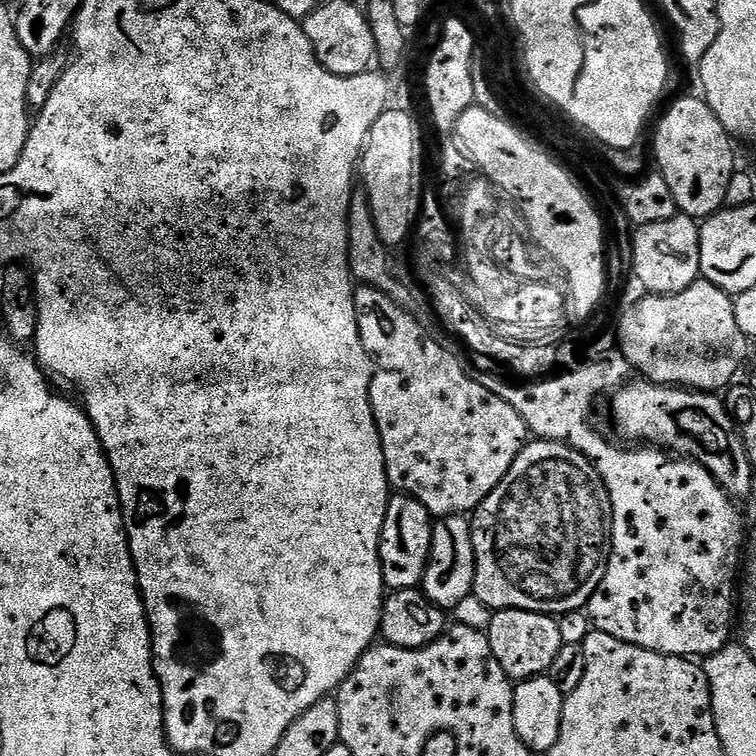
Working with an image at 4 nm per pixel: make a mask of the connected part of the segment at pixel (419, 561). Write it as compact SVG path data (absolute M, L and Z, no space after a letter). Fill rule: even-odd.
M392 494L388 497L386 518L380 531L380 564L385 589L397 592L407 588L420 588L424 583L426 566L432 545L432 513L412 496Z

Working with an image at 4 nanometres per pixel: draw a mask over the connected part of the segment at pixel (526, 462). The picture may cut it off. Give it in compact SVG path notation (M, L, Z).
M539 438L525 443L506 478L471 513L470 523L476 555L472 590L490 609L547 612L554 617L578 612L587 609L588 599L606 574L612 542L612 506L602 502L602 485L595 463L568 444Z

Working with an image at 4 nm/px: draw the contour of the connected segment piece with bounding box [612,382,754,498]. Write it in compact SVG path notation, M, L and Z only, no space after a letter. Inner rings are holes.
M651 382L625 383L612 396L612 420L628 442L643 442L680 458L696 460L733 498L750 497L754 466L746 454L744 437L719 395Z

